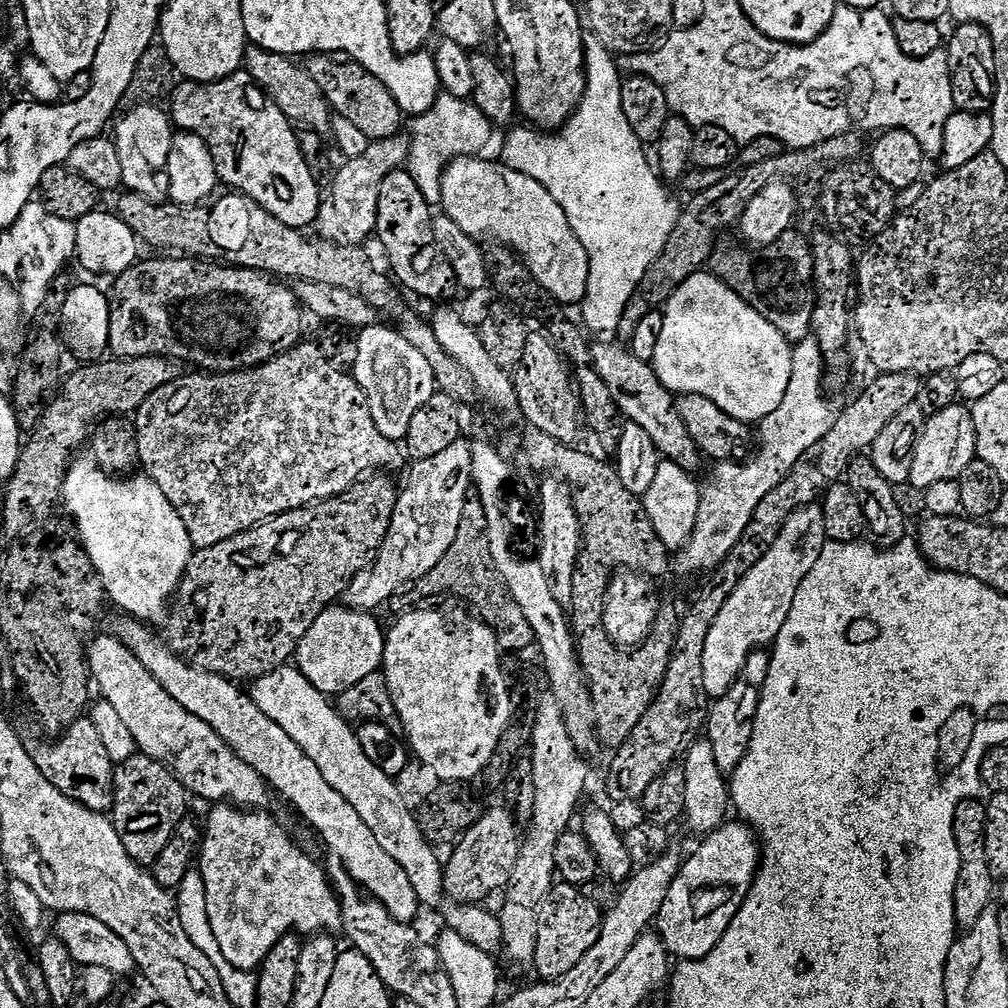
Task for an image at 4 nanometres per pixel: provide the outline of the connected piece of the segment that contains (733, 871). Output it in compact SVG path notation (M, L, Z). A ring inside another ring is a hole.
M725 822L714 832L707 834L704 845L685 859L680 866L679 874L674 878L670 890L666 894L666 902L662 902L662 910L658 917L658 935L660 941L664 943L664 949L669 957L677 961L701 960L718 946L722 934L734 922L738 910L744 904L744 899L748 896L748 891L752 889L752 882L756 875L756 869L760 866L762 855L761 845L751 828L743 822Z

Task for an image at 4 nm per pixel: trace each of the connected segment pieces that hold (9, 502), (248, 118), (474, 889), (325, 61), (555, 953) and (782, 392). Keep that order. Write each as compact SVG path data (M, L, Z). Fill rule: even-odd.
M143 356L132 360L119 358L105 358L96 364L79 365L69 377L63 379L60 391L48 402L50 403L41 416L34 432L29 440L23 443L19 460L15 471L6 482L6 494L4 496L4 534L9 540L16 540L26 536L28 533L39 529L49 520L57 506L59 507L63 495L63 481L68 472L74 453L89 441L92 427L100 420L109 416L128 416L140 408L156 389L179 379L180 372L177 371L171 361L162 356Z
M247 70L232 73L224 80L201 82L189 80L177 83L170 97L170 119L177 129L192 132L207 142L212 149L212 157L216 159L216 174L221 181L229 184L229 189L239 195L249 196L258 202L274 218L278 218L286 226L301 230L315 225L316 215L320 213L322 188L316 185L316 176L312 173L309 157L302 154L300 137L297 129L278 110L278 106L265 96L264 91L254 82Z
M492 808L489 812L487 809L476 825L464 833L451 849L452 857L443 865L444 894L449 901L460 906L476 906L484 902L487 896L495 892L497 895L510 882L514 862L518 862L520 857L521 841L518 836L516 840L517 821L513 813L504 808Z
M316 54L307 61L306 67L314 82L318 82L324 97L328 99L329 108L354 122L370 141L385 140L401 131L402 113L398 102L394 102L390 90L382 86L382 82L374 78L374 74L367 72L363 66L333 58L328 54Z
M557 883L548 892L548 898L540 907L540 925L536 939L536 959L534 969L541 981L551 982L570 974L582 958L586 958L590 946L598 942L602 923L602 908L595 904L579 887Z
M701 270L674 288L671 301L664 304L662 311L665 320L662 322L660 346L667 350L672 344L672 356L676 359L676 372L680 376L670 380L670 384L680 396L710 398L714 406L735 417L741 415L741 408L743 419L748 422L762 421L778 410L782 398L786 398L786 386L790 386L793 345L773 324L766 322L758 310L734 294L734 290L725 286L711 271ZM756 376L764 376L764 400L752 400L752 383Z

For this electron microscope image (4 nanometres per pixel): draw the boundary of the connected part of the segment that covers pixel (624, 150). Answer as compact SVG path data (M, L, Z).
M591 34L584 37L584 77L586 86L582 102L577 106L572 119L565 122L558 134L513 127L513 132L503 137L502 160L509 168L534 178L534 182L542 182L542 186L550 190L554 202L562 206L574 234L578 234L590 258L590 282L582 305L583 327L589 333L612 334L615 333L632 295L639 289L639 283L662 254L682 208L679 203L676 205L672 201L671 194L664 189L665 181L658 175L649 153L648 156L644 153L645 145L636 137L634 130L630 130L630 122L622 110L624 80L617 57Z

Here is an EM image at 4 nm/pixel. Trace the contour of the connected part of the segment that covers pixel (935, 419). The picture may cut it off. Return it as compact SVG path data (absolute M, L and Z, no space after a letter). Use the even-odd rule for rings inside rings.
M958 402L925 419L916 449L912 451L908 484L917 490L923 490L934 486L934 482L959 480L962 470L966 470L966 466L970 466L970 462L974 459L977 459L977 454L972 414L963 403Z

